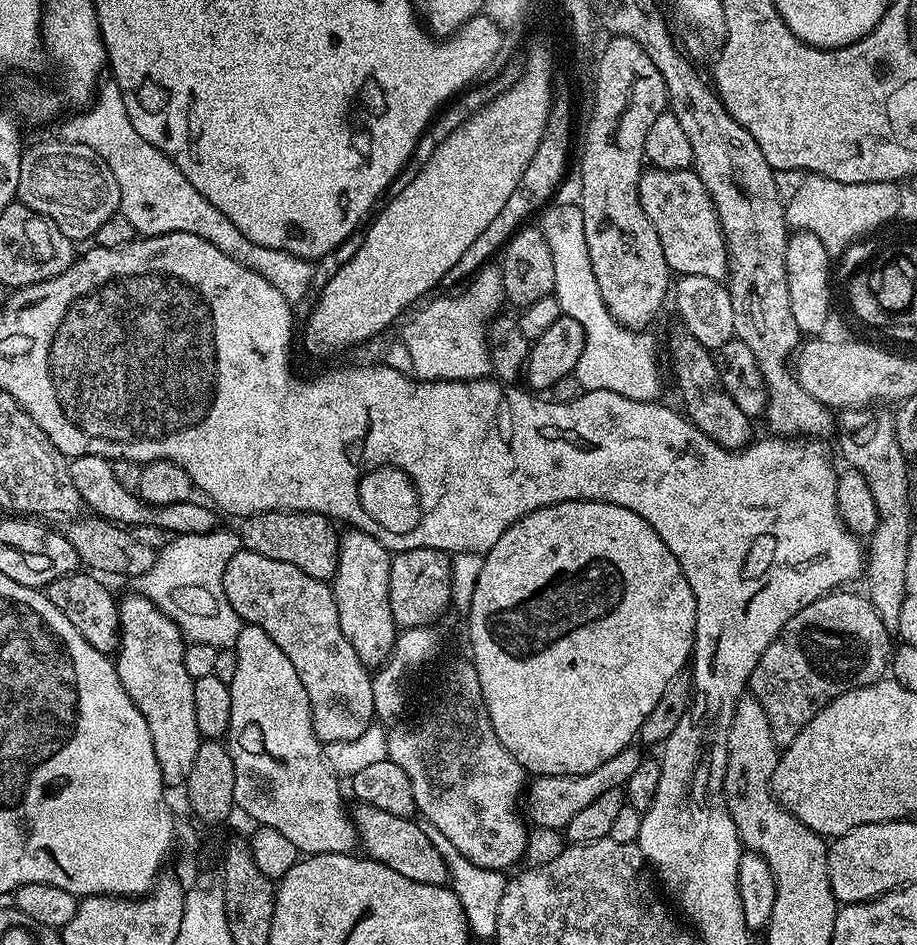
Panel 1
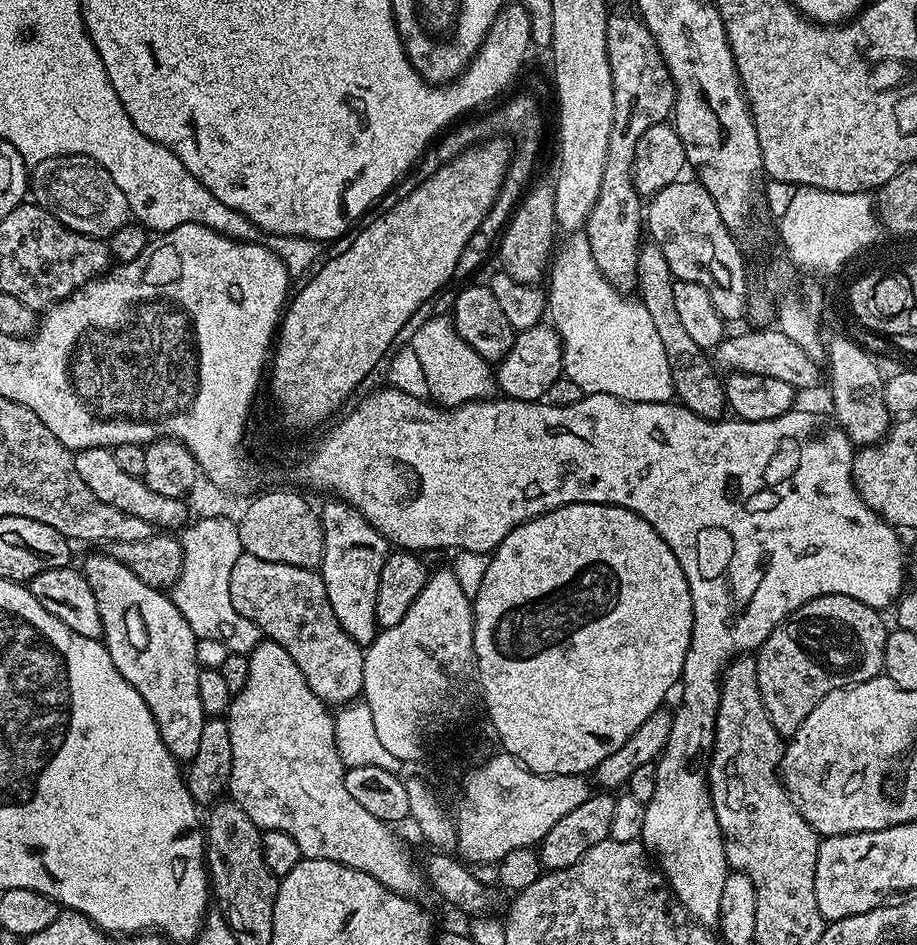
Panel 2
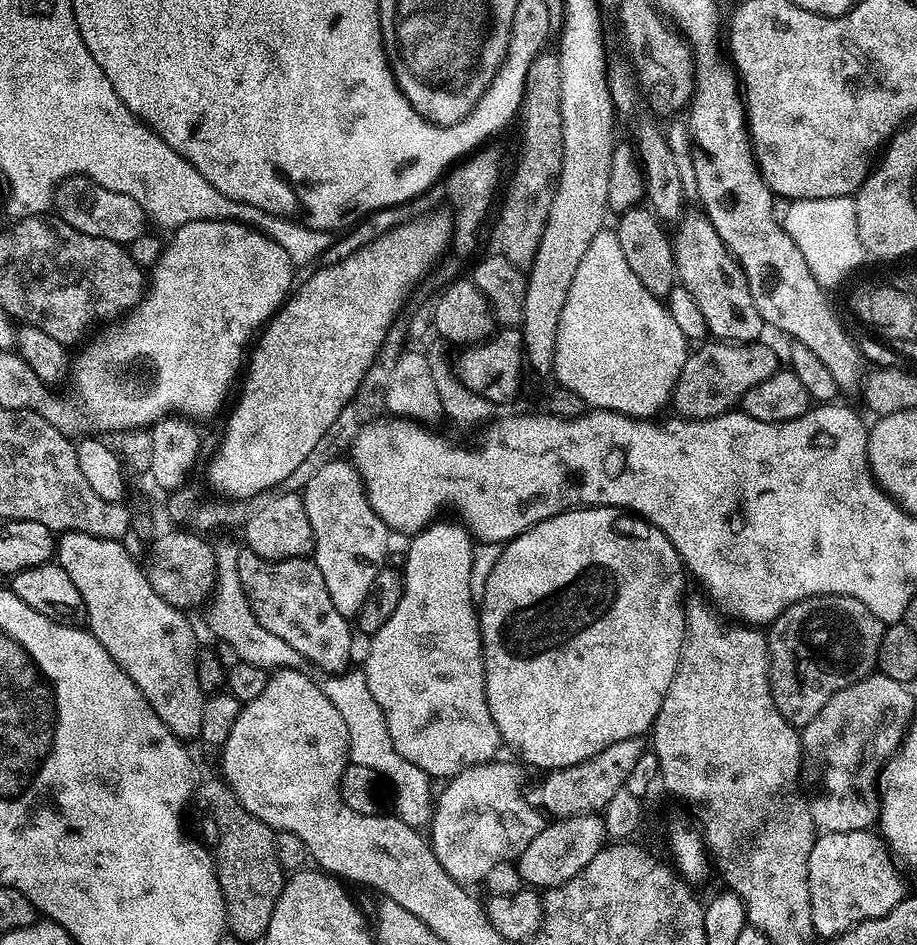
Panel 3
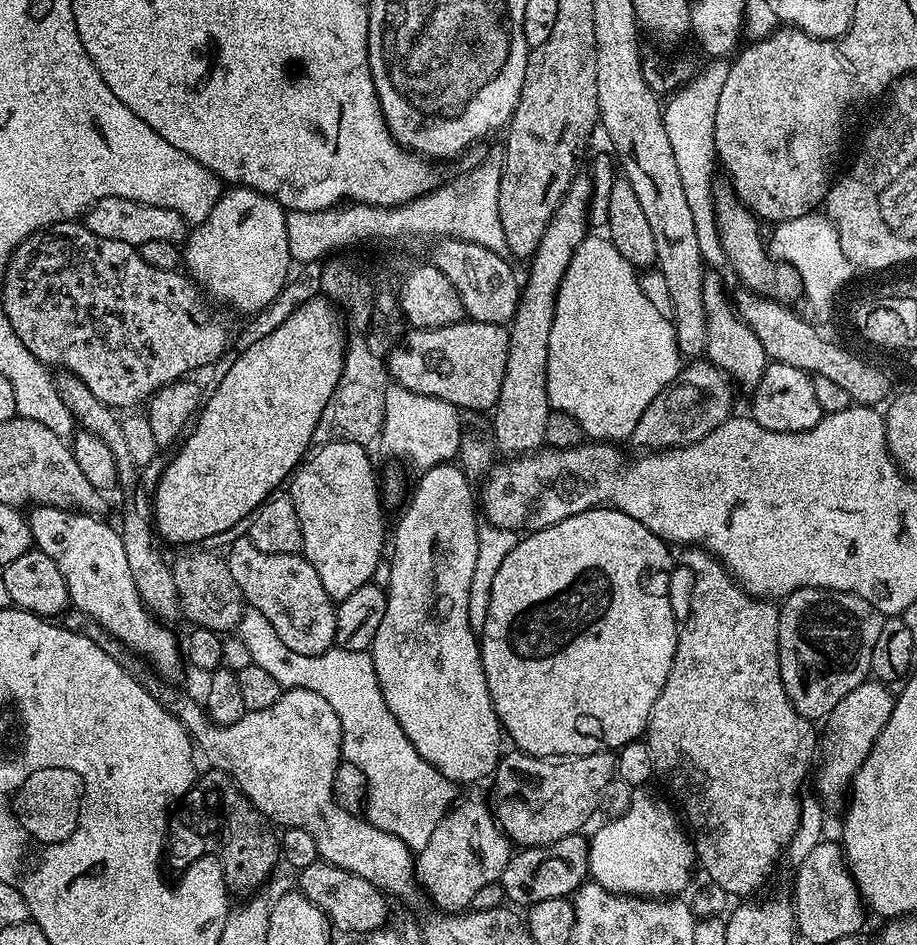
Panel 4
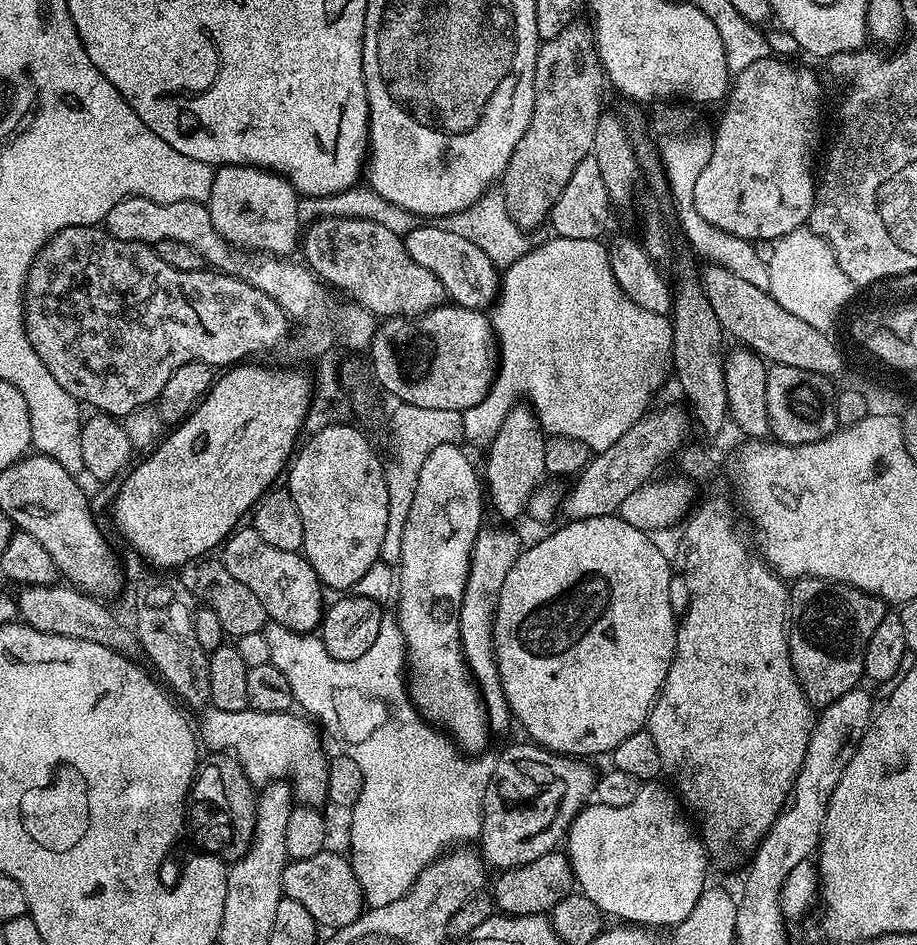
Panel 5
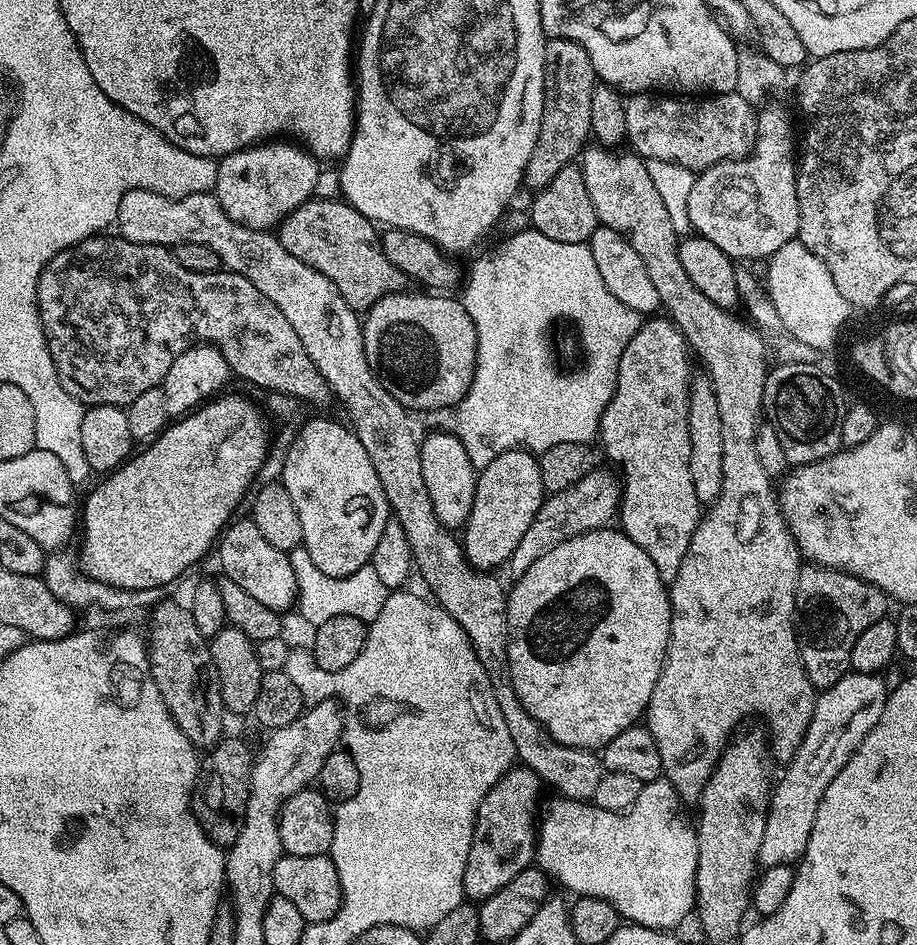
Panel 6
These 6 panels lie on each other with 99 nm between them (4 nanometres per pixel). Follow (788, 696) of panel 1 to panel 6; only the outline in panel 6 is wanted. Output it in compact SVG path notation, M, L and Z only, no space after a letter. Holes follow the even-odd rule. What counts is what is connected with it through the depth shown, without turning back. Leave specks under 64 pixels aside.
M805 563L796 583L796 641L800 657L812 685L823 690L847 676L852 663L850 650L858 634L889 615L889 597L878 586L837 568Z

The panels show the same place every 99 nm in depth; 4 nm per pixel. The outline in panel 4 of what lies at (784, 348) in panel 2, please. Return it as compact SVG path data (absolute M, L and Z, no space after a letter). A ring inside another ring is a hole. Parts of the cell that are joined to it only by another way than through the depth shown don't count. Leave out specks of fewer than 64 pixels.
M696 358L685 363L674 382L670 382L670 386L666 386L650 406L646 406L646 414L642 414L642 418L638 418L638 426L634 426L631 443L636 443L640 450L697 444L733 415L732 391L734 385L728 375L718 366L709 364L707 359Z

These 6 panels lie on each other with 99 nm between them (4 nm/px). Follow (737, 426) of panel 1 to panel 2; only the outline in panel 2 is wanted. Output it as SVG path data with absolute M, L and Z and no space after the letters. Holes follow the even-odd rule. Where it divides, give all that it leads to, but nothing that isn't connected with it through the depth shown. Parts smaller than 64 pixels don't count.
M645 243L638 256L636 292L643 307L650 311L650 318L657 327L658 338L662 339L662 346L665 347L667 362L670 364L673 391L677 399L692 413L706 417L708 420L721 419L727 407L723 381L721 377L716 376L717 371L711 359L706 358L707 353L694 343L680 321L674 299L675 281L670 266L667 265L666 257L662 255L662 250L654 243Z

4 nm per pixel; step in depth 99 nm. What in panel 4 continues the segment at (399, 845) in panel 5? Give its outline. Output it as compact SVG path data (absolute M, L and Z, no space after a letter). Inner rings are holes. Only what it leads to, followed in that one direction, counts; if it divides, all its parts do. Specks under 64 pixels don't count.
M245 607L240 625L234 632L242 646L250 650L252 663L269 672L279 682L281 689L314 690L314 694L322 694L322 698L330 702L342 726L340 751L343 759L366 774L366 818L378 826L378 830L394 834L413 853L419 854L426 842L430 842L434 826L438 826L448 809L457 803L458 788L450 778L434 770L434 766L430 766L430 762L426 762L426 758L414 750L410 738L402 734L402 726L398 726L380 693L371 655L335 646L316 656L290 650L290 646L278 638L274 626L266 622L265 616L250 607Z

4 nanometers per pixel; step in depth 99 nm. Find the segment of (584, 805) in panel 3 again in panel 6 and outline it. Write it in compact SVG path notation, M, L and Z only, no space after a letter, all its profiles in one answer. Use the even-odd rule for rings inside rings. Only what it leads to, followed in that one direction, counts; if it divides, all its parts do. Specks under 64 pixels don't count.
M513 766L482 798L474 822L474 838L464 875L464 894L469 901L483 902L493 896L514 874L533 863L536 855L538 810L540 804L539 773L525 766Z

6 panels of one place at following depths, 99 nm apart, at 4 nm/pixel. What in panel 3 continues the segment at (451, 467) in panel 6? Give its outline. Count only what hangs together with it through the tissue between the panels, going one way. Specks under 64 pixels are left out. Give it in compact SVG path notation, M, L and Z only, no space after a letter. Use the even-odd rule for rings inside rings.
M437 519L435 522L415 533L408 544L408 553L404 556L404 568L402 567L402 596L398 598L398 606L394 606L394 614L382 622L382 626L376 632L371 633L368 644L368 657L364 660L362 671L366 678L366 686L370 686L370 694L374 694L374 702L382 710L386 718L386 730L392 739L394 750L406 758L418 770L425 772L430 778L444 776L451 778L458 775L475 764L487 764L489 760L497 759L499 748L502 748L502 741L498 734L498 726L494 726L494 718L490 714L490 706L486 698L486 682L484 681L484 647L480 641L480 618L478 615L477 601L472 599L470 590L470 562L472 561L472 549L474 547L473 537L467 528L455 519Z

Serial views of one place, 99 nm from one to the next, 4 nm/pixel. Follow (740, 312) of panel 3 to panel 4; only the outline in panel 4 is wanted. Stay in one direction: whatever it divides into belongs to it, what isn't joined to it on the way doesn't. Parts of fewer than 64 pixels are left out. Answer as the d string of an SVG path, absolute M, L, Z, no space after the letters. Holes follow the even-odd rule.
M712 274L705 275L702 286L702 306L706 308L706 346L708 347L706 359L709 364L721 368L728 375L733 385L740 384L745 390L751 390L758 386L766 366L770 363L762 342L758 342L758 334L750 330L740 320L730 292L724 289L724 284L718 277Z

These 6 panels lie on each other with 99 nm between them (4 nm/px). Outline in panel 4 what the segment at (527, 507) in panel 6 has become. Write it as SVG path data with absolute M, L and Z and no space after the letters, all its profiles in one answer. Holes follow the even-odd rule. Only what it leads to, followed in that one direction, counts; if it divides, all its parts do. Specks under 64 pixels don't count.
M577 174L572 180L572 185L566 190L558 210L550 218L546 226L546 234L542 234L542 242L538 242L536 252L530 258L532 269L528 277L523 277L520 290L520 301L516 307L516 313L510 321L508 333L508 353L506 354L506 374L502 378L502 390L498 390L496 407L491 409L492 437L496 439L496 447L505 457L515 458L529 452L537 451L545 443L546 420L550 411L546 382L546 362L550 352L550 326L554 324L554 310L558 290L562 286L562 278L570 266L570 258L574 258L574 250L589 235L588 206L592 203L592 181L587 175Z

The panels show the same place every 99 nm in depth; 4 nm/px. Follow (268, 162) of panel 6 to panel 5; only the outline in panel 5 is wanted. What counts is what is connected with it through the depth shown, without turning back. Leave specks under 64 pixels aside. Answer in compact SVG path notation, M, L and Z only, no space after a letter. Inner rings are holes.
M226 164L216 168L214 186L210 186L210 198L206 203L214 226L233 248L255 250L260 254L292 254L302 240L302 221L298 218L300 199L296 187L277 173L249 164Z

